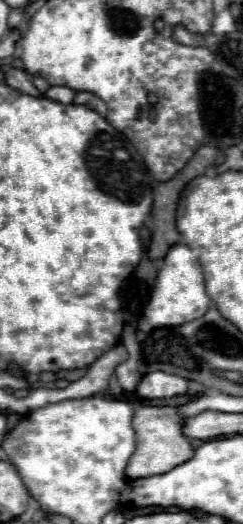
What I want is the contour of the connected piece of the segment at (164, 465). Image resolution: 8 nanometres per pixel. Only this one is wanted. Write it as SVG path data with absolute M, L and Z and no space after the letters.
M139 405L135 409L133 429L137 433L137 449L135 449L135 453L127 465L127 477L129 479L167 473L173 467L189 461L195 455L193 443L189 441L189 437L185 437L185 433L181 433L181 421L185 421L185 415L181 415L177 407Z

